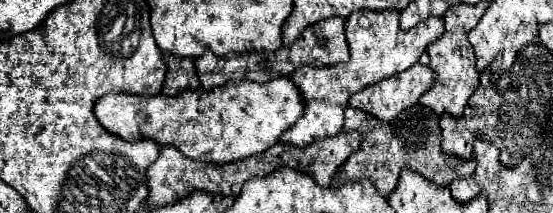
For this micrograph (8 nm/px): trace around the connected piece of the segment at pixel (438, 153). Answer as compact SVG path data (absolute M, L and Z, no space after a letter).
M413 105L413 109L405 109L405 113L399 113L393 121L377 121L377 117L369 117L367 113L361 113L361 109L347 107L345 109L345 129L347 131L361 131L363 143L357 153L353 153L345 165L339 169L339 173L333 179L333 187L341 185L345 181L359 181L369 179L381 193L393 193L399 171L403 167L411 167L425 179L437 183L437 185L449 185L453 179L469 177L475 173L475 157L471 161L457 161L455 157L449 157L441 149L441 127L435 113L429 113L423 105Z

